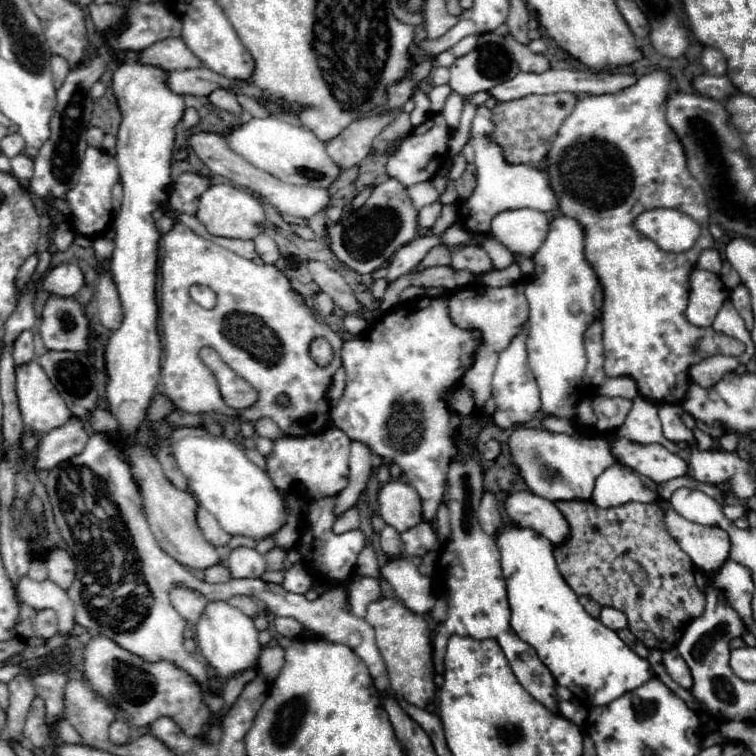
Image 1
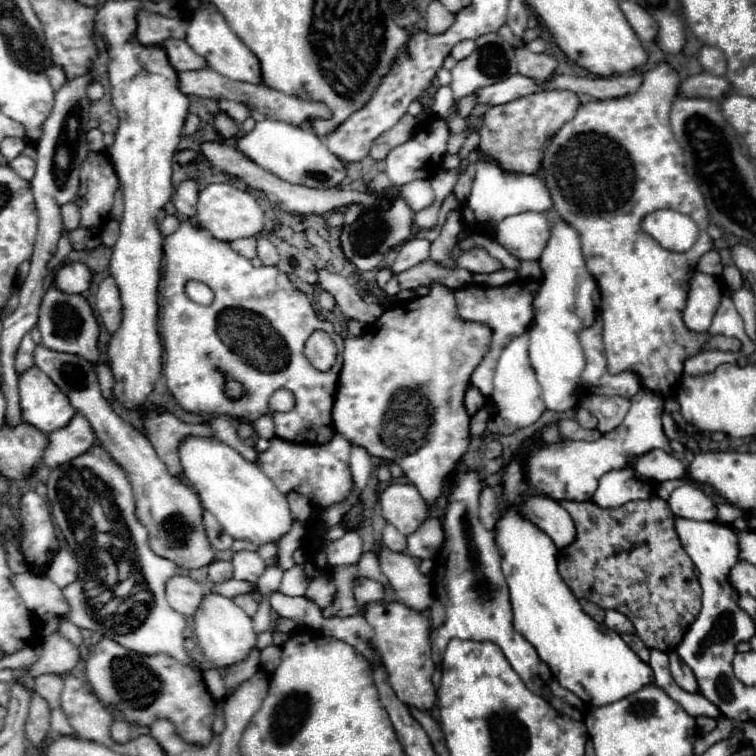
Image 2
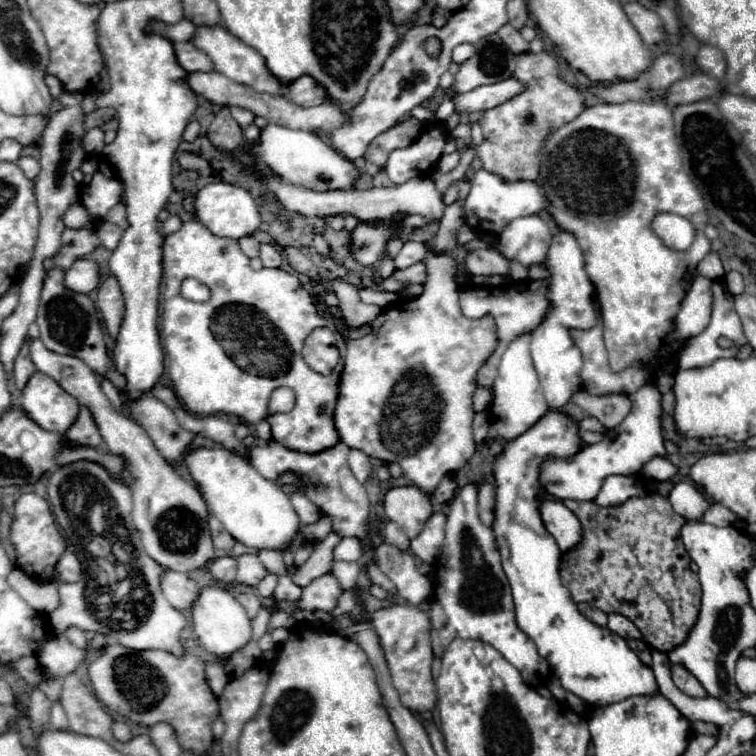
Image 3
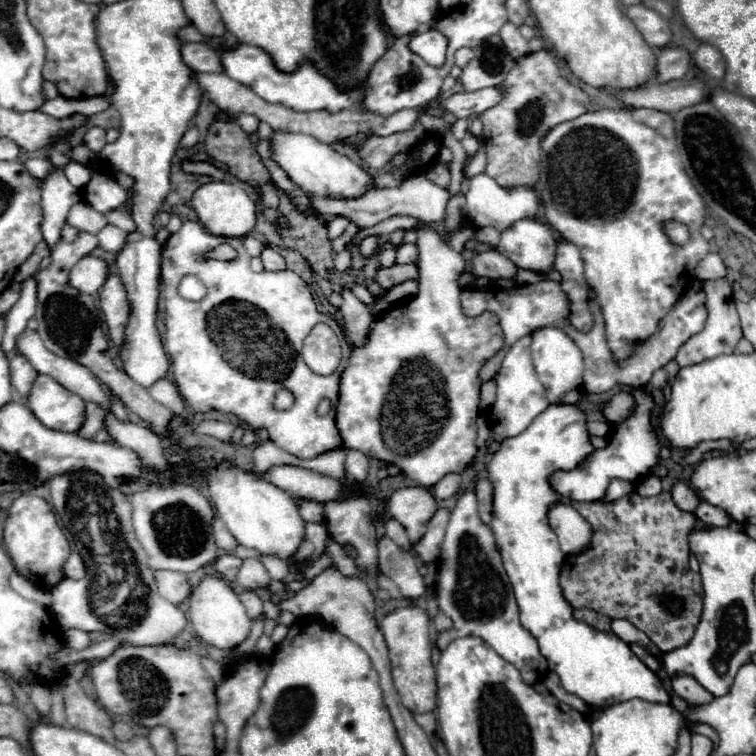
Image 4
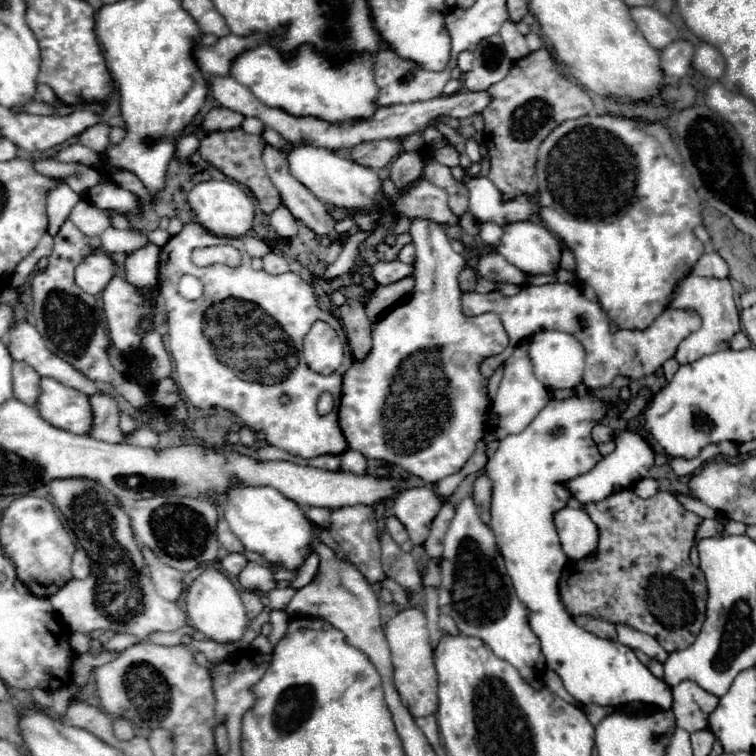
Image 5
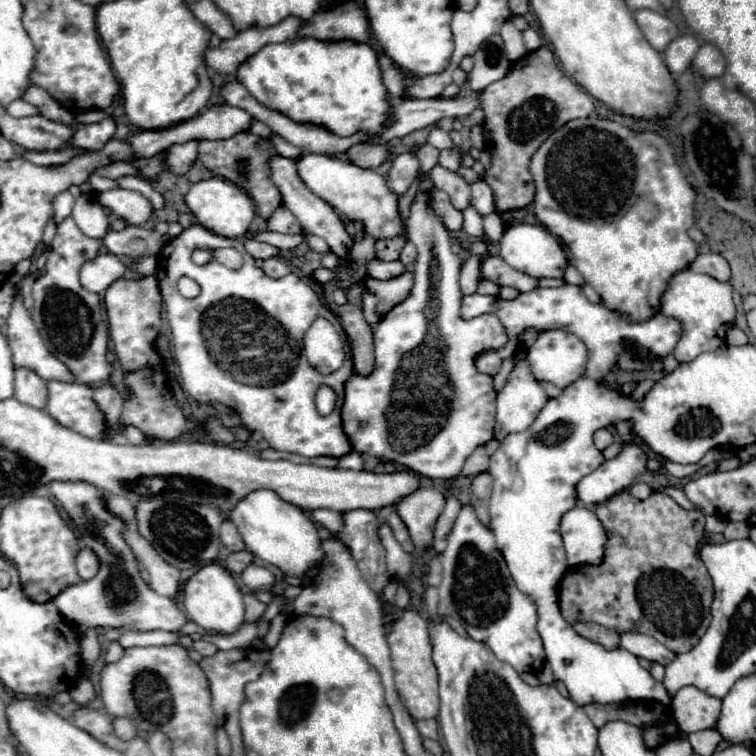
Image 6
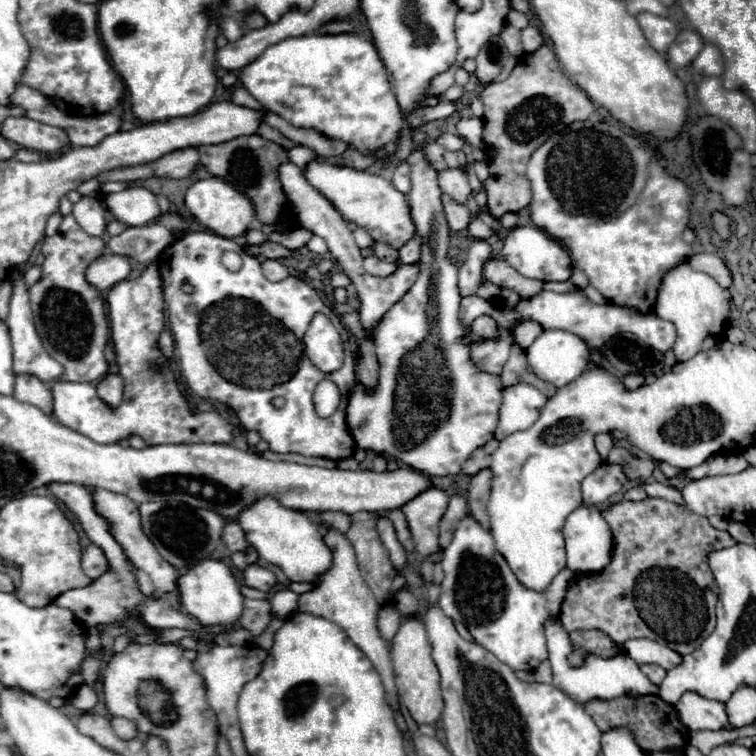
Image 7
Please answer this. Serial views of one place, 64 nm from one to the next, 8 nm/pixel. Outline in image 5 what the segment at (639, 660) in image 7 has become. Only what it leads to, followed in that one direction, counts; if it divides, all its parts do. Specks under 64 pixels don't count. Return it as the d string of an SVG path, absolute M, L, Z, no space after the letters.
M618 626L618 642L632 648L632 650L640 650L644 652L648 658L654 658L658 662L666 662L668 658L668 652L648 634L644 632L638 632L638 630L632 630L630 626Z

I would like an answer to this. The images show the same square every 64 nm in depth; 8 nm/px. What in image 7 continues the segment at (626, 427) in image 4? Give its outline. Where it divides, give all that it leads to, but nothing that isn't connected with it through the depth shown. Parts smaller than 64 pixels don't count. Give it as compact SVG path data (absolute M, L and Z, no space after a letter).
M600 464L582 482L582 498L586 506L602 506L620 496L630 480L618 464Z

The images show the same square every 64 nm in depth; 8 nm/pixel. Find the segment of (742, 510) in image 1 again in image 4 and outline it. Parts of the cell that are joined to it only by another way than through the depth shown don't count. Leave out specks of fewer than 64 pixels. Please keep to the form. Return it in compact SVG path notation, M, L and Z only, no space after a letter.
M700 500L694 514L700 518L700 522L708 524L708 526L728 526L730 518L728 514L724 514L724 510L716 508L716 506L708 506L708 502Z

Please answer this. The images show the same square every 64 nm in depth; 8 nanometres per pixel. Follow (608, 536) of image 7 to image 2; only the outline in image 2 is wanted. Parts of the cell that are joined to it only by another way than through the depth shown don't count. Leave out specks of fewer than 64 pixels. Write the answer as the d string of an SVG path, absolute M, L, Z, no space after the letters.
M528 496L522 504L522 514L540 526L560 550L564 546L570 546L576 538L572 516L548 496Z

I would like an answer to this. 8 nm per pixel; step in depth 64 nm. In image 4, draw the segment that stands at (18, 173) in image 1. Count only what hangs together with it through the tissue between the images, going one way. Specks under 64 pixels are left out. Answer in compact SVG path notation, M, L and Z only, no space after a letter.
M30 158L24 164L26 164L28 172L32 176L36 176L36 178L46 178L54 170L54 166L52 166L52 162L48 158Z

